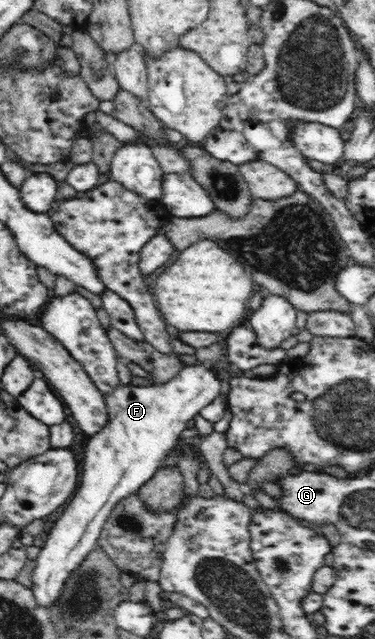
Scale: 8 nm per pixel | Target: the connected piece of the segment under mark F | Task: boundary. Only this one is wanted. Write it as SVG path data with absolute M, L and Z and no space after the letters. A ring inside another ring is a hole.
M198 364L183 366L173 379L165 383L149 384L149 386L120 383L113 391L104 396L108 420L100 433L90 436L85 444L84 468L81 473L83 485L79 485L71 503L65 507L61 517L55 521L47 540L40 543L42 549L36 560L31 585L33 595L40 606L48 608L61 598L62 591L66 587L66 579L97 547L98 539L112 510L120 501L134 495L155 475L159 468L163 467L166 457L178 444L180 433L188 428L187 422L199 414L206 405L213 403L213 399L219 395L219 391L221 391L221 380L217 378L217 373L208 364Z

